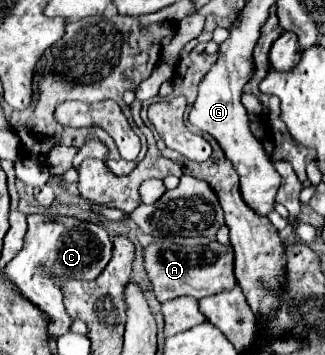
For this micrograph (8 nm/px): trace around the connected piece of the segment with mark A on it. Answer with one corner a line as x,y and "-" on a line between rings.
164,242
150,244
144,250
144,270
160,304
178,296
192,296
200,300
236,286
236,278
232,276
232,246
222,246
218,242
210,242
206,246
180,246

